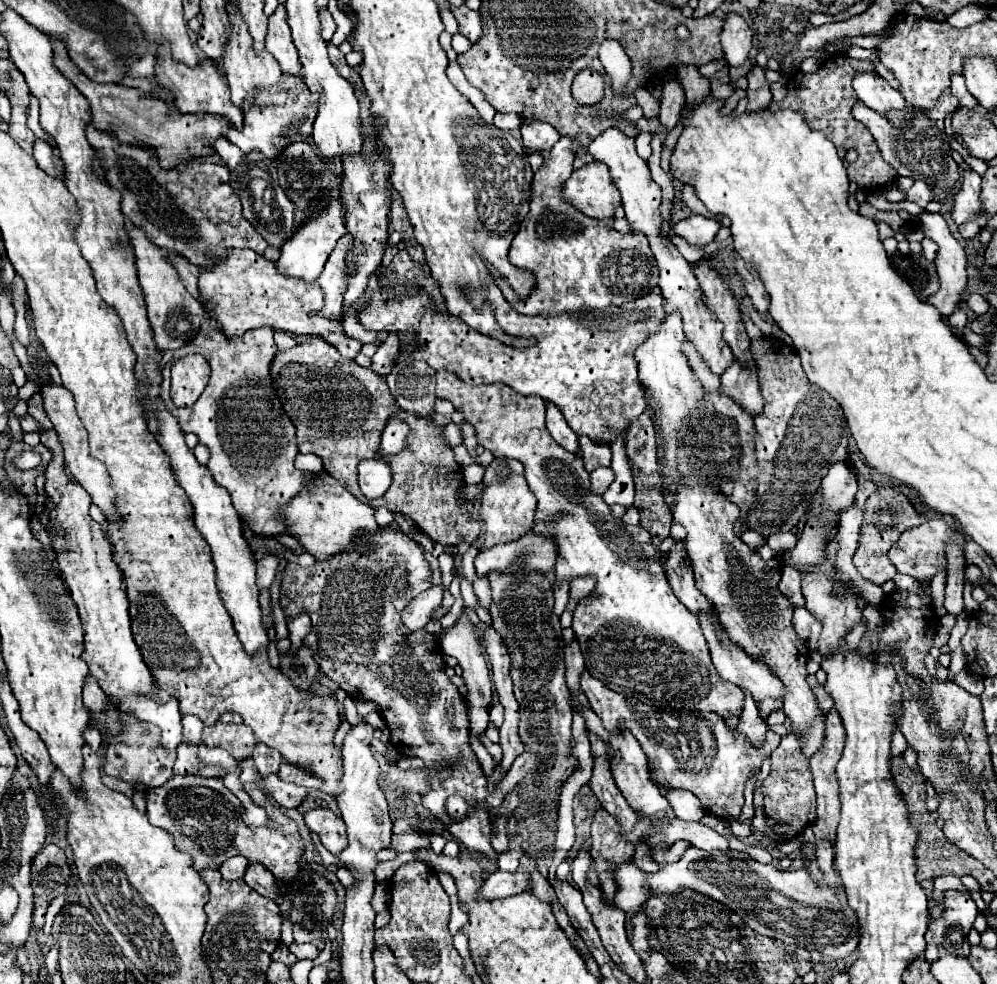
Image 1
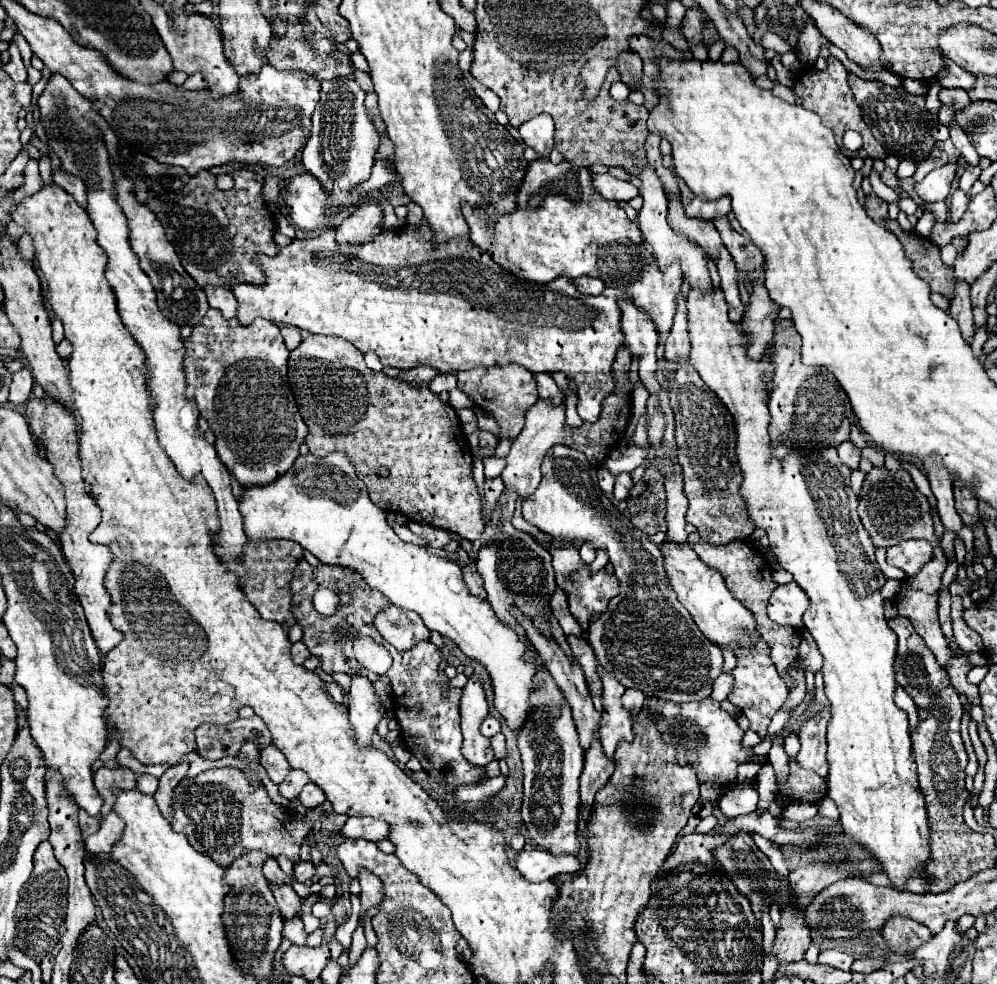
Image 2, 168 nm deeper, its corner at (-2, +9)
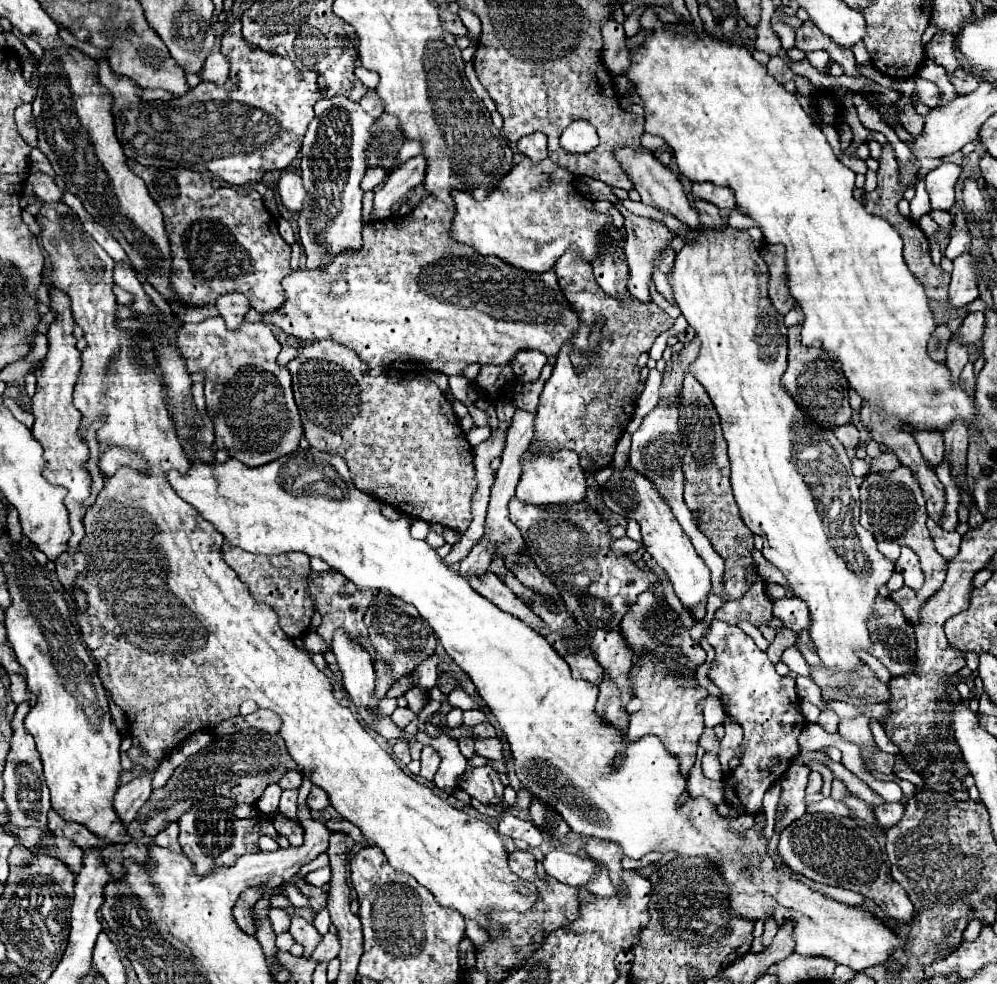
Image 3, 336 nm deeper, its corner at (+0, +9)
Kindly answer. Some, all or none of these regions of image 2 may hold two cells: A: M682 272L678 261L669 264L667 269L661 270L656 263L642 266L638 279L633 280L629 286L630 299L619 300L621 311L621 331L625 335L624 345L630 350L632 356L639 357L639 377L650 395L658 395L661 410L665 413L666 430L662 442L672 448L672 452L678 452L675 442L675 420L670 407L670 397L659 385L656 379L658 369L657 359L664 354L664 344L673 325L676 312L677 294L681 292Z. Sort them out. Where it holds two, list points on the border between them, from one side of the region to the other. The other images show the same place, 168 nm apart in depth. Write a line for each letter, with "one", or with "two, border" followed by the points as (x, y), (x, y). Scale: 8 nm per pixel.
A: two, border (631, 297), (646, 312), (656, 329), (658, 343), (655, 354), (658, 357)

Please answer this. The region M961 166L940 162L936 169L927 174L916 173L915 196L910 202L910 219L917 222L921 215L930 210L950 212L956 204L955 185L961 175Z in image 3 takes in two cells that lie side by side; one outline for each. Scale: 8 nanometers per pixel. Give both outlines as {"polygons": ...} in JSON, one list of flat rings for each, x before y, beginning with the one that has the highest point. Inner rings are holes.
{"polygons":[[[940,162,936,169,928,171,925,181,931,210,950,212,951,207,954,207,956,204,955,185,961,171,961,166,952,162]],[[920,172,916,173,916,180,913,187,915,187,915,196,910,202,910,219,913,222,917,222,921,215,924,213,929,213,931,210,930,198,926,191,926,174]]]}

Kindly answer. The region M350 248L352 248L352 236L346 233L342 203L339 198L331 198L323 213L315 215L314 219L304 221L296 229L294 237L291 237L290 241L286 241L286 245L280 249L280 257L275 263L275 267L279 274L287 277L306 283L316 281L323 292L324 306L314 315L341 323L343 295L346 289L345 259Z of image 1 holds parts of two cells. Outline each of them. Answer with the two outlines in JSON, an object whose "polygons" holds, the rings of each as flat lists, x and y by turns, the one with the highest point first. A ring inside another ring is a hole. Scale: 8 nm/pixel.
{"polygons":[[[331,198,328,207,323,213,315,215,314,219,308,219,296,229,294,237,286,241,286,245,280,249,279,260,275,267,279,274,287,277,299,279,306,283,312,283,318,280,322,274,323,268,335,248,337,240,344,236,346,228,344,225,344,216,342,213,342,203,339,198]],[[345,233,337,240,335,248,323,268,322,274,316,281,323,292,324,306,314,315,327,318,332,322,341,323,342,303,346,289,346,262,348,251,352,248,352,236]]]}

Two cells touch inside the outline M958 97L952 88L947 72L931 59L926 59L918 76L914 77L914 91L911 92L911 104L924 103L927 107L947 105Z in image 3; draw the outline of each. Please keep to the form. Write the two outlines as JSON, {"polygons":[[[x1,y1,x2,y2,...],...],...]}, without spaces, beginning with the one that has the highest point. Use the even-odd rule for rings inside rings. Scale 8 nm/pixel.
{"polygons":[[[926,59,922,69,920,69,918,76,923,77,923,79,928,79,937,85,940,90,940,96,938,100,938,106,947,105,955,97,958,97,955,88,952,88,951,80,949,80,947,72,944,68,941,68,937,63,932,62,931,59]],[[920,76,914,77,914,91,910,95,911,104,921,102,927,107,933,107,938,104,940,95,940,90,935,83]]]}

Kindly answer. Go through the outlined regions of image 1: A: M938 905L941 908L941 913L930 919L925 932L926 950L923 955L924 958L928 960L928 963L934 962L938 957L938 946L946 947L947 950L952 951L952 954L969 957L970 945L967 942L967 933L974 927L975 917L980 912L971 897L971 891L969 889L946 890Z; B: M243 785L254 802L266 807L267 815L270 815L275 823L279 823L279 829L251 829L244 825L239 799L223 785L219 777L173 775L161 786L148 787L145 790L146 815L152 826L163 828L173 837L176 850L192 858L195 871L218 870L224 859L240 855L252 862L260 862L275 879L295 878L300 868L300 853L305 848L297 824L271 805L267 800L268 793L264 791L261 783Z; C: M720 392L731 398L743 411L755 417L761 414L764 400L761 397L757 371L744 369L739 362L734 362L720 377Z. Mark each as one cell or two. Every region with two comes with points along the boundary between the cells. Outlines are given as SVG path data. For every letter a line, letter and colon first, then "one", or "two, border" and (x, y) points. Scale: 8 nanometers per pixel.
A: one
B: one
C: one

